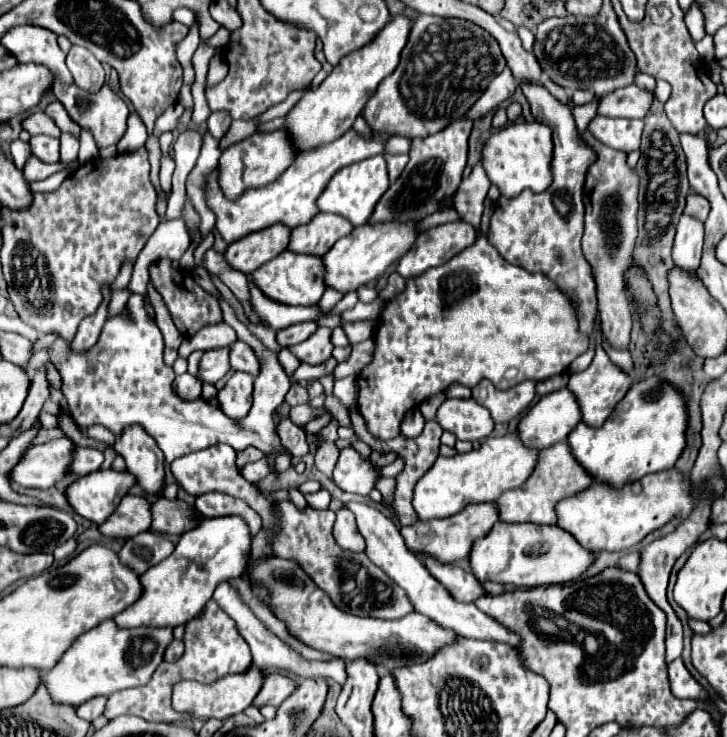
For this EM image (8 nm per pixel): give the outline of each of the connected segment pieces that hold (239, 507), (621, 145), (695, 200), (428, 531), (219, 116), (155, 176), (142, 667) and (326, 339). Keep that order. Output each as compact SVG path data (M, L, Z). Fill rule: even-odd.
M204 493L196 497L196 509L204 517L222 517L222 515L240 515L246 519L252 535L256 535L262 527L262 519L254 509L246 505L246 501L230 497L226 493Z
M598 115L590 121L588 129L604 145L630 153L640 147L644 123L640 119L608 119Z
M688 193L684 215L696 217L696 219L700 219L700 221L706 221L708 213L710 213L710 203L708 203L702 195L698 195L698 193Z
M492 501L490 505L468 505L466 509L462 509L462 513L446 517L446 521L416 521L414 525L402 527L400 533L408 549L424 551L434 559L438 559L440 563L454 563L458 559L468 557L474 541L484 537L496 521L498 521L498 503Z
M216 111L216 113L212 113L212 115L208 117L206 127L208 127L208 131L210 131L216 139L222 139L222 137L226 135L230 123L232 123L230 113L226 113L226 111Z
M150 135L145 146L148 150L151 165L150 179L157 193L160 193L162 189L159 181L161 149L158 138L154 135Z
M106 619L76 639L74 645L56 663L56 667L42 673L42 681L46 683L56 703L78 707L98 695L110 697L116 691L146 685L156 667L162 663L166 645L170 645L172 639L172 627L120 629L114 619Z
M318 327L316 333L312 337L308 337L306 341L302 341L300 345L294 345L290 351L302 359L304 363L310 365L320 365L322 361L330 359L332 355L332 343L330 343L330 329L328 327Z

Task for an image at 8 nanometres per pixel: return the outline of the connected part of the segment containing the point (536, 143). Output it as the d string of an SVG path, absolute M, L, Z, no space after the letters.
M538 121L510 123L500 127L484 141L482 167L490 183L496 185L500 193L506 197L516 197L524 189L532 189L534 193L540 193L542 189L548 189L552 183L552 173L550 173L552 147L554 145L552 145L550 129L546 125Z

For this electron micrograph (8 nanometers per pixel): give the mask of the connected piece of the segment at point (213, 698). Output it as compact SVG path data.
M252 663L250 669L244 669L242 673L226 675L226 677L214 681L214 685L202 685L198 681L176 683L174 693L172 693L172 705L178 713L190 713L194 719L228 719L228 717L244 711L254 701L262 683L264 683L262 671Z

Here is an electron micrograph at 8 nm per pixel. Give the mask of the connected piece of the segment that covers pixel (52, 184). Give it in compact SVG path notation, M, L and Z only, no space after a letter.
M68 169L68 171L58 171L58 173L50 175L50 177L44 179L44 181L30 183L30 187L32 187L34 191L42 191L42 189L46 189L46 191L54 191L58 185L62 185L62 181L64 181L68 175L70 175L70 169Z

